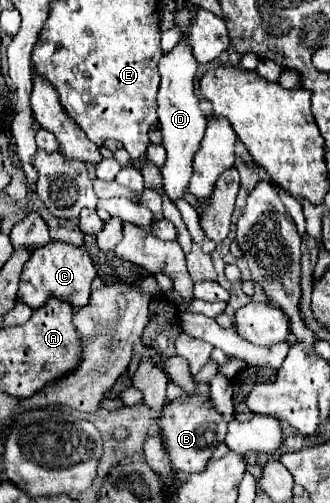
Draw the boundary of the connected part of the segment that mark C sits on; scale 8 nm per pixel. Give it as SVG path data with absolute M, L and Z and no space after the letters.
M50 241L44 247L38 247L28 263L24 265L24 271L20 275L20 289L16 299L24 305L28 305L30 309L38 309L46 303L46 299L56 297L62 299L64 303L70 303L74 309L80 309L84 305L88 305L88 297L90 297L90 285L96 277L96 269L92 265L90 255L80 249L74 247L70 243L60 243L60 241Z

